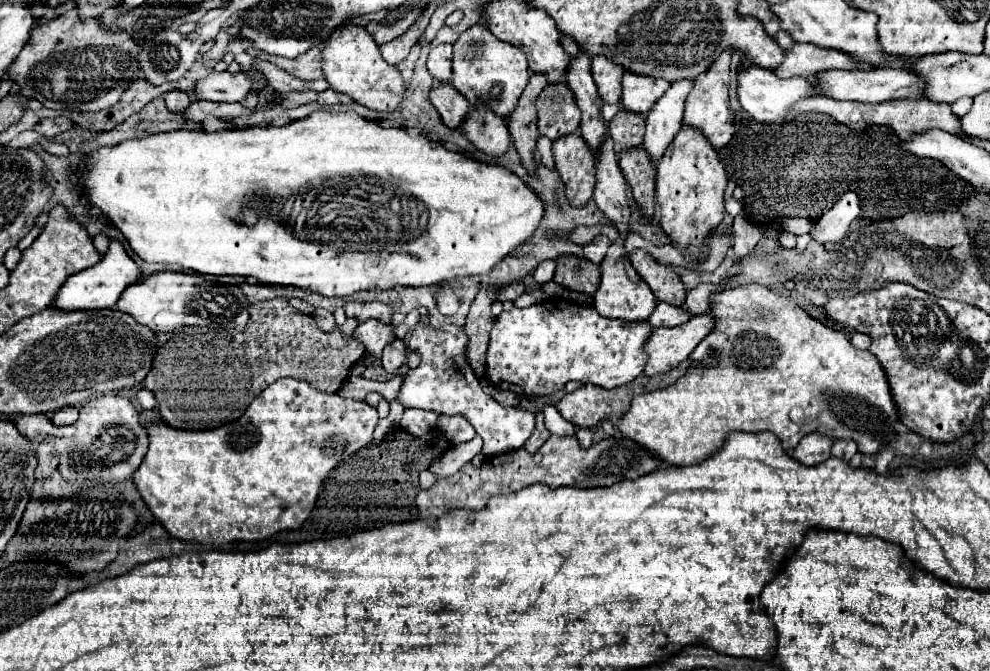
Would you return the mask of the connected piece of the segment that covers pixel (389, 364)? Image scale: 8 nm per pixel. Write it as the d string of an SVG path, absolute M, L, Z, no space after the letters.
M394 339L394 341L384 349L382 367L386 369L386 373L396 375L398 369L400 369L404 363L406 363L406 345L404 345L404 341Z

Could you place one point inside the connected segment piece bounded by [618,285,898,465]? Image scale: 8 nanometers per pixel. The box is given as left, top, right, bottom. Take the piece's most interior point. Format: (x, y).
(777, 369)

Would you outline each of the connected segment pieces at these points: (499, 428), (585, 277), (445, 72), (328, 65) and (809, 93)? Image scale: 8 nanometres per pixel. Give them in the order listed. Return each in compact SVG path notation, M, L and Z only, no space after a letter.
M416 325L409 336L408 346L418 348L420 365L408 371L408 379L404 381L398 399L404 407L418 407L434 411L438 415L466 417L476 433L482 437L482 453L486 457L520 449L530 433L534 433L534 413L518 407L504 407L490 395L486 395L466 359L466 345L468 335L458 325L444 325L440 329L434 329L430 325Z
M560 257L554 273L554 281L570 291L580 291L594 295L600 285L600 267L590 261L580 261L574 257Z
M438 45L428 55L428 71L440 83L450 83L452 77L452 45Z
M346 23L342 29L336 29L328 41L318 45L324 53L322 71L328 79L330 87L338 93L352 97L356 103L374 109L374 111L394 111L400 107L406 83L394 65L388 65L382 55L380 47L372 39L366 29L360 29L352 23Z
M756 65L744 67L736 75L736 99L742 105L746 113L750 113L756 121L762 123L784 123L784 115L790 111L790 107L806 97L814 97L814 83L810 83L804 77L792 77L792 79L780 79L768 69L760 69Z

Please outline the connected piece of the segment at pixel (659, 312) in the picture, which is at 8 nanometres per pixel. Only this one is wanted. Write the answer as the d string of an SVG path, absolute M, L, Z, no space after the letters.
M658 303L648 321L656 329L658 327L676 327L676 325L686 323L690 319L690 315L692 313L688 313L682 307L672 307L672 305L666 305L666 303Z

